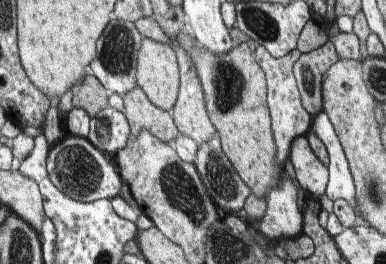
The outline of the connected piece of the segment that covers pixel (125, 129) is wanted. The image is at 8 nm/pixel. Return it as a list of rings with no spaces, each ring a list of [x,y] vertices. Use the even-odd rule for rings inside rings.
[[[109,105],[96,117],[90,118],[88,139],[94,145],[115,157],[122,151],[131,136],[131,129],[126,116]]]

